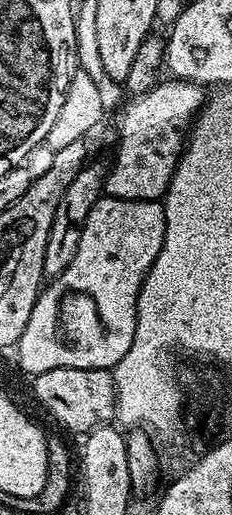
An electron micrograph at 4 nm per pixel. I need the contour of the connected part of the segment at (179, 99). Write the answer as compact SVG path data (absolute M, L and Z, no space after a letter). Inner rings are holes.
M164 78L147 92L138 94L119 119L119 144L115 147L115 164L105 175L105 191L112 199L162 200L167 194L173 173L185 150L193 120L205 106L204 88L184 79Z

